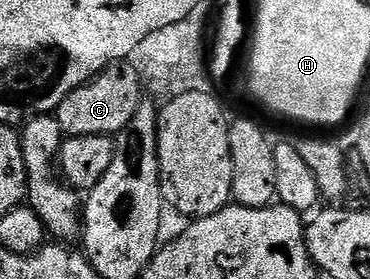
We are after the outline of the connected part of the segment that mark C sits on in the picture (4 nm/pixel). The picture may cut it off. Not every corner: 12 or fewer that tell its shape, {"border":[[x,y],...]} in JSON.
{"border":[[132,66],[76,87],[55,112],[66,136],[116,136],[143,102]]}

